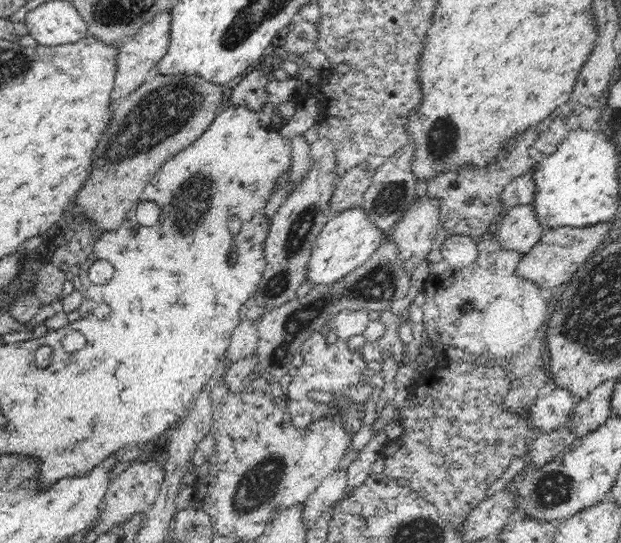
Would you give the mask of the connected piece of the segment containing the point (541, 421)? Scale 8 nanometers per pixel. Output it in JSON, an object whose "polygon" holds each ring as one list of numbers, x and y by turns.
{"polygon":[[563,388,545,392,529,407,530,421,540,431,550,431,567,425,574,413,577,398]]}

